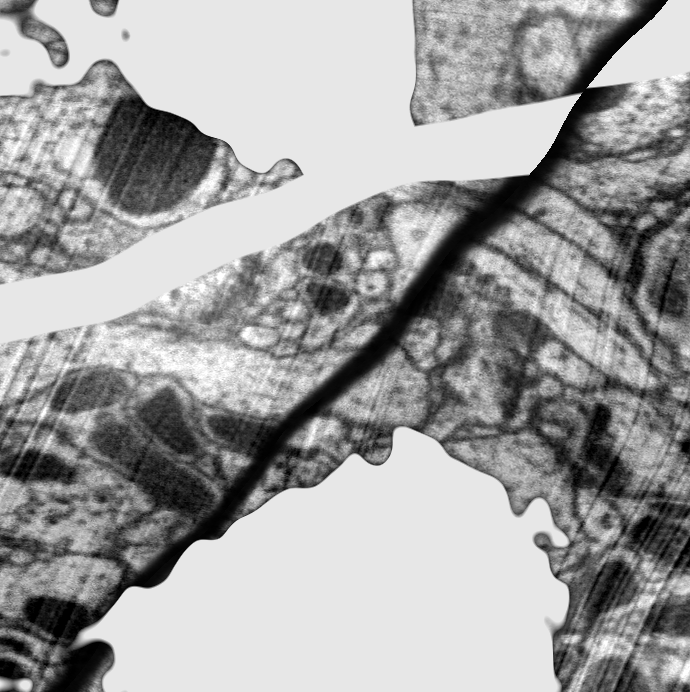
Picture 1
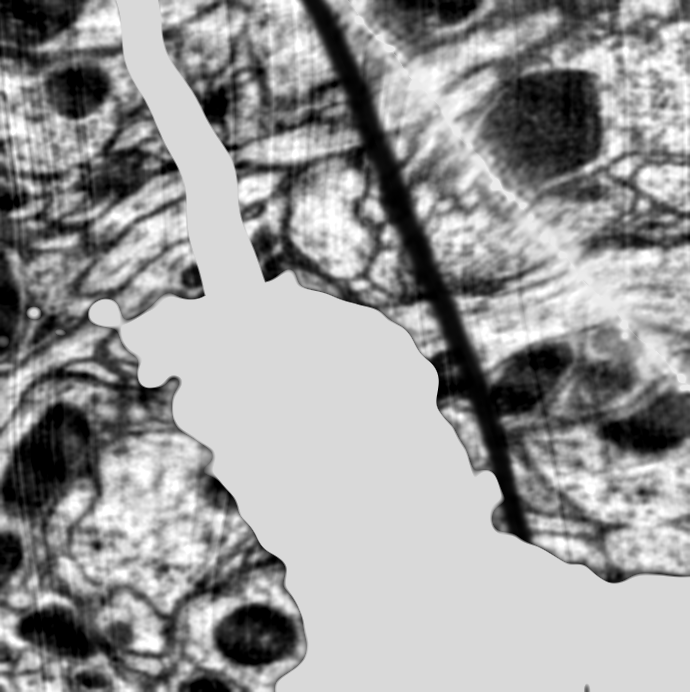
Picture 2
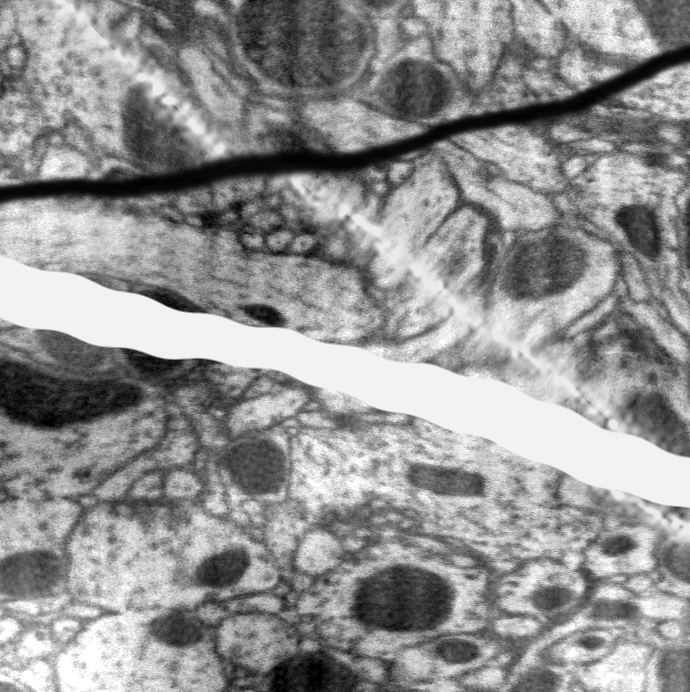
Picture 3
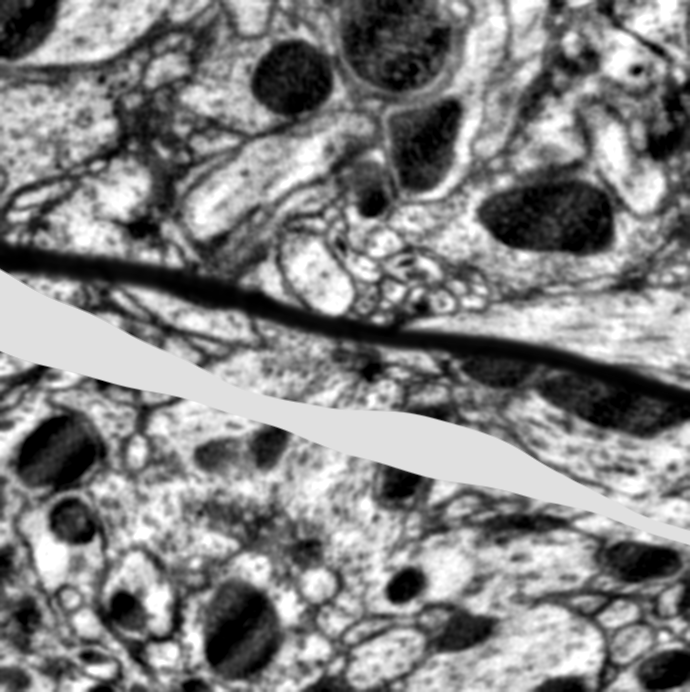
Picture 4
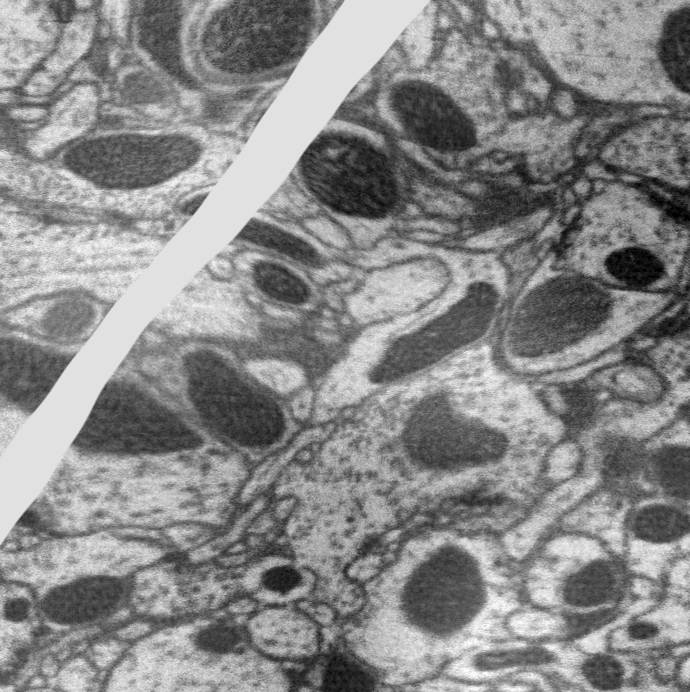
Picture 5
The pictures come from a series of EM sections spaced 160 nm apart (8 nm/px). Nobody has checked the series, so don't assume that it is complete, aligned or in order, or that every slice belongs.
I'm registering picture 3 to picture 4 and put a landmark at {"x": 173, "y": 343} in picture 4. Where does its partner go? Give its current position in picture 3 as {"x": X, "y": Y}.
{"x": 569, "y": 349}

